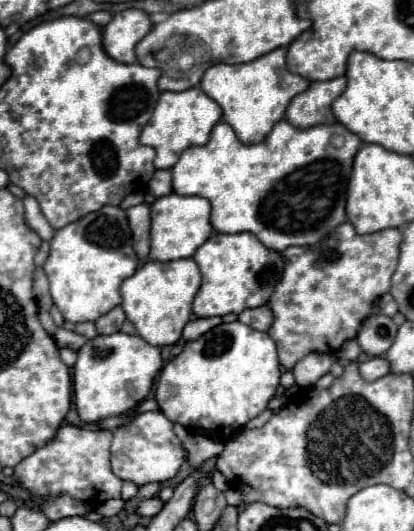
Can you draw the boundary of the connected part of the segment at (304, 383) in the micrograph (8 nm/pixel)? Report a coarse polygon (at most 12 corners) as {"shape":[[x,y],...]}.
{"shape":[[307,354],[293,366],[295,382],[313,388],[329,372],[333,354]]}

